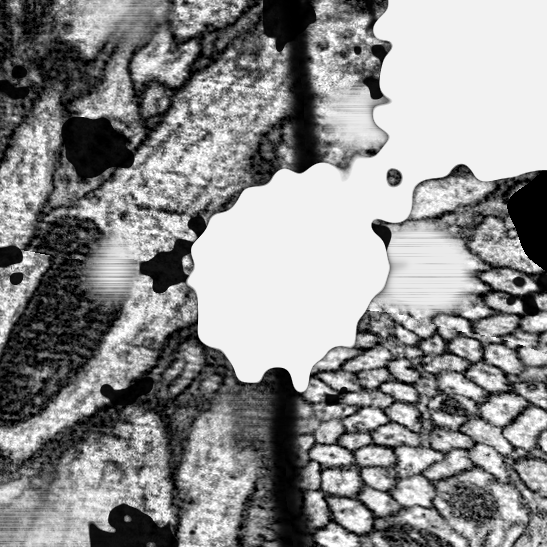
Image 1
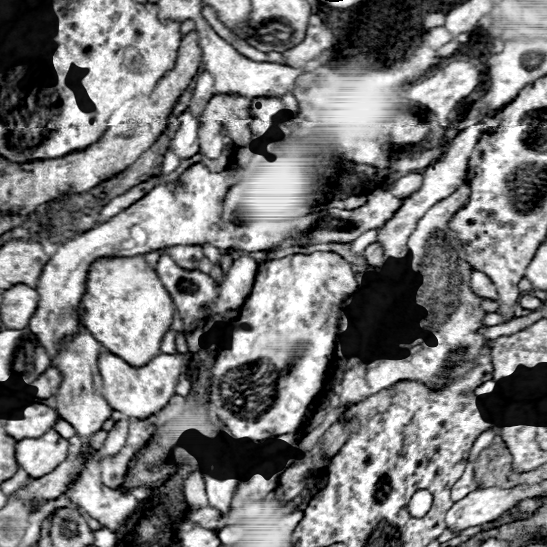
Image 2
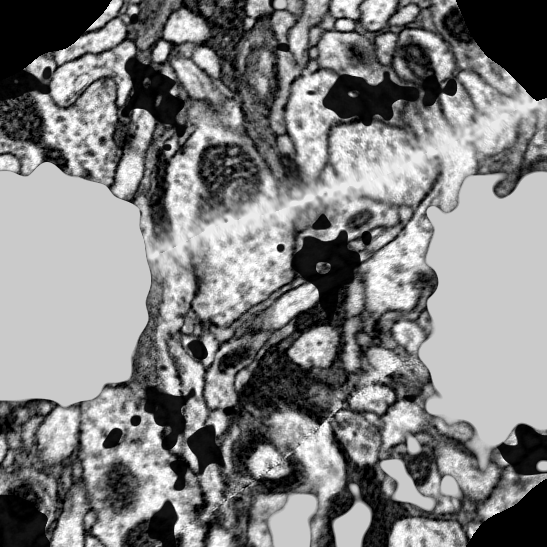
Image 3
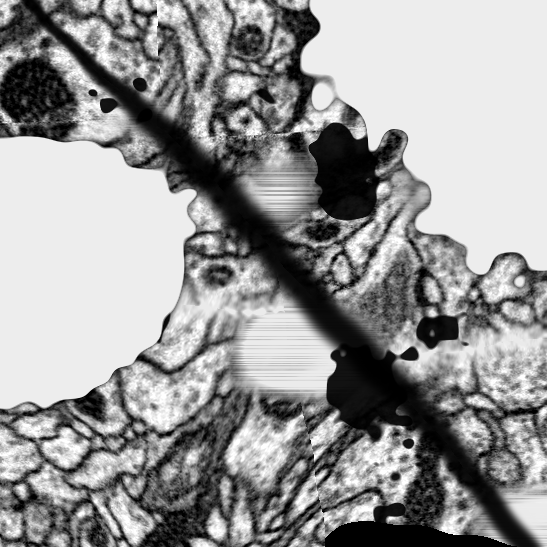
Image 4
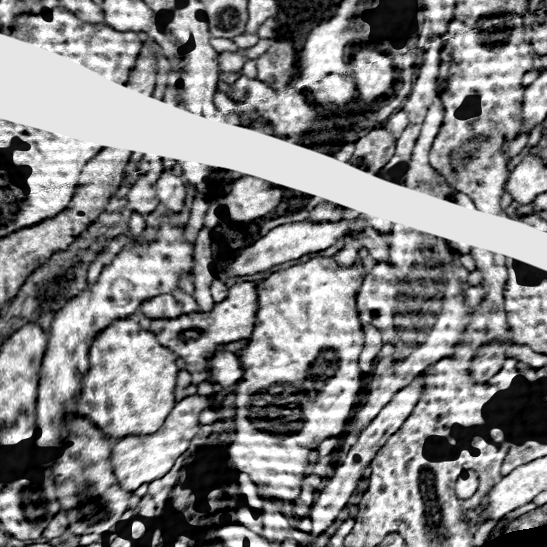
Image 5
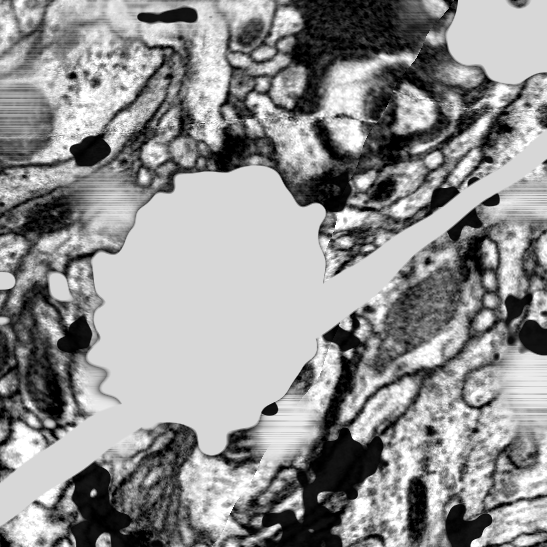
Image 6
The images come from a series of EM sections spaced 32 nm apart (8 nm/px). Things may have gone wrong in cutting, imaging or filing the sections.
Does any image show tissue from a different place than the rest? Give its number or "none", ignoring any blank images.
1

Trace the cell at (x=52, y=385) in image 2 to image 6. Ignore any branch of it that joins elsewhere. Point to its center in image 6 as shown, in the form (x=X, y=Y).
(x=10, y=385)

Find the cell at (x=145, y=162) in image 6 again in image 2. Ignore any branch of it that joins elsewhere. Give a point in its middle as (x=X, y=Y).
(x=187, y=143)

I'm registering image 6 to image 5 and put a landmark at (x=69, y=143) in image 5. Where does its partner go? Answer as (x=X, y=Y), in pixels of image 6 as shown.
(x=107, y=93)

